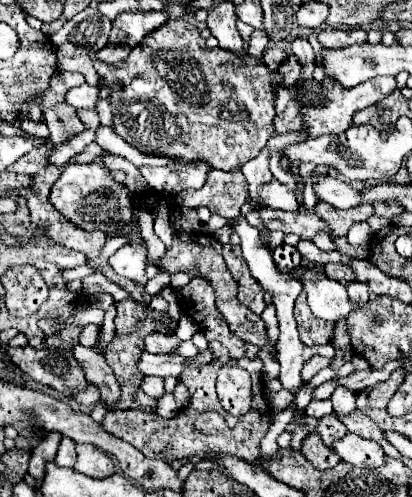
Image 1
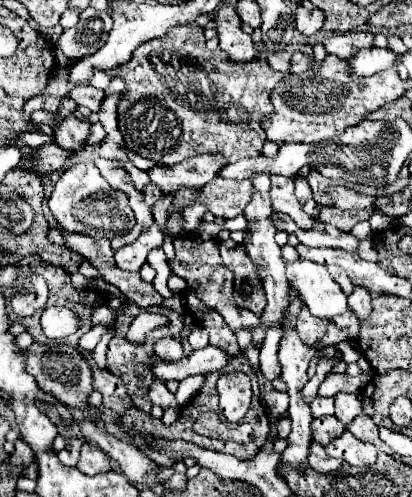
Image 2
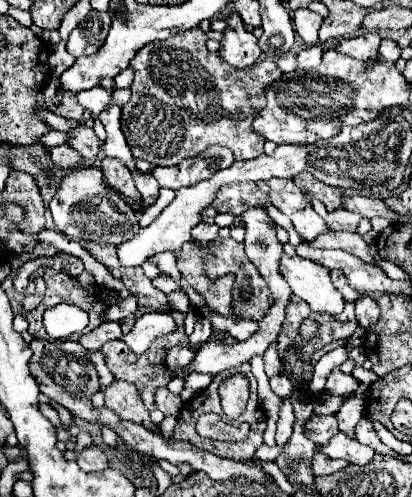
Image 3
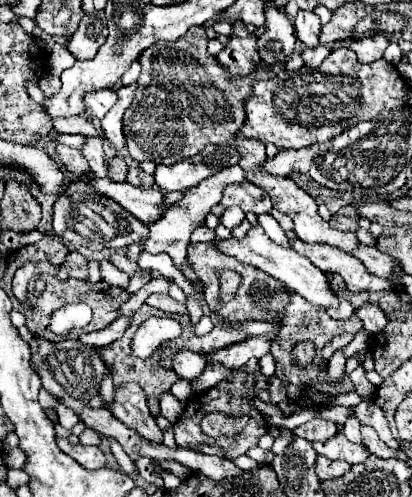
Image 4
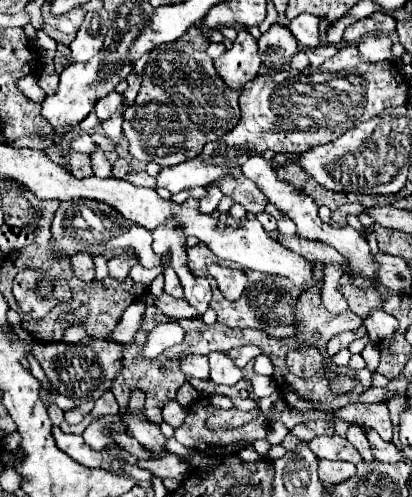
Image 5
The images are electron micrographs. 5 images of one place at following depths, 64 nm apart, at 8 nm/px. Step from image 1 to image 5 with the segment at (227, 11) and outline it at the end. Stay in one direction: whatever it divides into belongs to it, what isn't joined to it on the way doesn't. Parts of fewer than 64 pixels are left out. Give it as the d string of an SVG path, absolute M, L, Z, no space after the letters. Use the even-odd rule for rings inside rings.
M238 28L238 38L234 40L232 48L214 62L222 80L234 90L250 82L258 74L260 64L262 60L258 54L256 38L244 28Z

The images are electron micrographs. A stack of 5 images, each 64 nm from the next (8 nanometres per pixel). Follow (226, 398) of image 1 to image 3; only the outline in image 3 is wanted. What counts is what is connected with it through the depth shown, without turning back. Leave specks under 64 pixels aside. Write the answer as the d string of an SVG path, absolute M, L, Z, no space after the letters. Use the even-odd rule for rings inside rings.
M234 374L228 376L226 380L222 380L220 388L220 398L222 398L222 410L230 420L236 420L248 404L248 396L250 396L250 384L248 378L242 374Z

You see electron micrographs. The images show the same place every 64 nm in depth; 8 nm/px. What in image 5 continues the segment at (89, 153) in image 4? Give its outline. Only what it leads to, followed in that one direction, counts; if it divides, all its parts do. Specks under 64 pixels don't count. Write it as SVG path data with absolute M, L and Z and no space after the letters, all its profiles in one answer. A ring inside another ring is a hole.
M96 146L96 150L90 154L90 162L92 162L92 170L94 170L94 174L98 176L98 178L108 178L108 176L112 176L110 174L110 162L106 160L106 156L104 156L104 152L102 152L102 148L100 146Z

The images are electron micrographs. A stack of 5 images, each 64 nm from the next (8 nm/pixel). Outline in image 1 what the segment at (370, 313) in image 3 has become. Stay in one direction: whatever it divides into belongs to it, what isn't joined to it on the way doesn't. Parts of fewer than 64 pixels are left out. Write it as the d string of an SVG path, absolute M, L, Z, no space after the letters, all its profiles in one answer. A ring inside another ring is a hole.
M354 280L354 282L348 282L346 284L346 290L348 290L348 296L350 296L350 300L356 300L356 302L360 302L362 306L368 302L368 298L370 298L370 292L368 292L368 284L360 284L358 280Z

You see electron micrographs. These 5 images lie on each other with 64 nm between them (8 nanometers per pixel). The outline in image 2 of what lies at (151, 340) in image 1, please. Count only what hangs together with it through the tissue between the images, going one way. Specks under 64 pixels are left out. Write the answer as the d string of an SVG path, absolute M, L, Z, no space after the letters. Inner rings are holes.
M160 338L154 344L154 354L164 360L170 360L170 362L184 358L184 350L182 350L182 344L178 338Z

